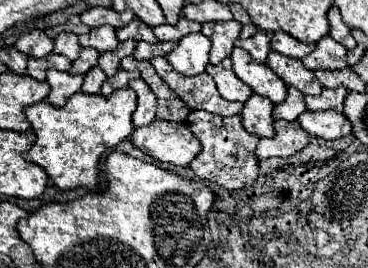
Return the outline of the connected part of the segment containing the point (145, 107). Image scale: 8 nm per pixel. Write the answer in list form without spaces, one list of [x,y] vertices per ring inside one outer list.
[[[143,78],[131,80],[129,88],[133,88],[137,92],[137,110],[133,112],[133,124],[137,128],[151,124],[155,120],[155,112],[157,112],[157,98],[155,98],[153,90],[145,84]]]

